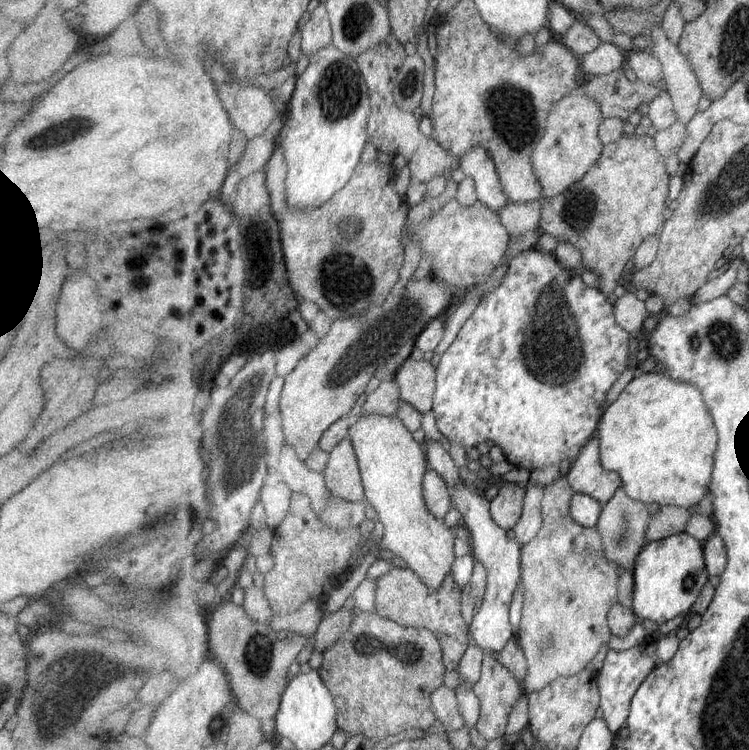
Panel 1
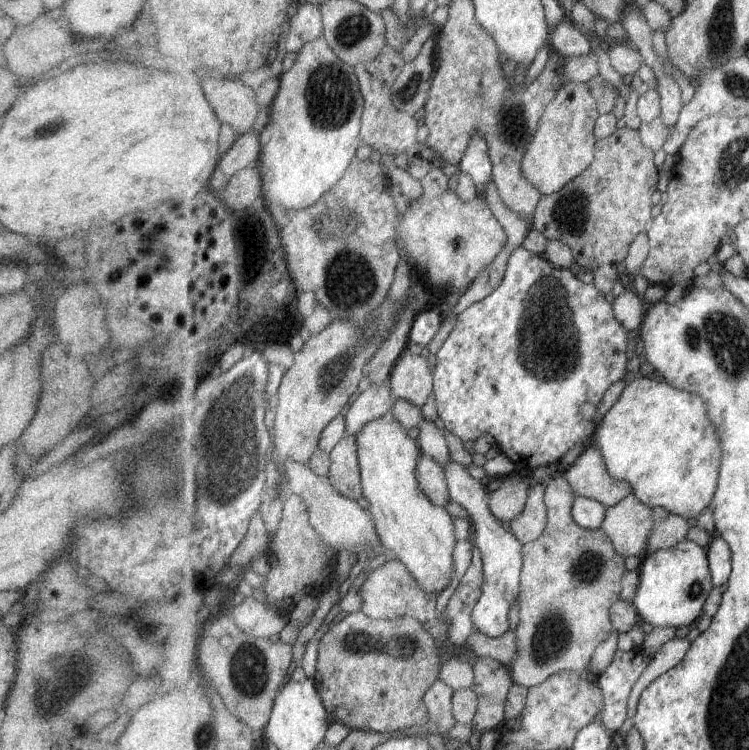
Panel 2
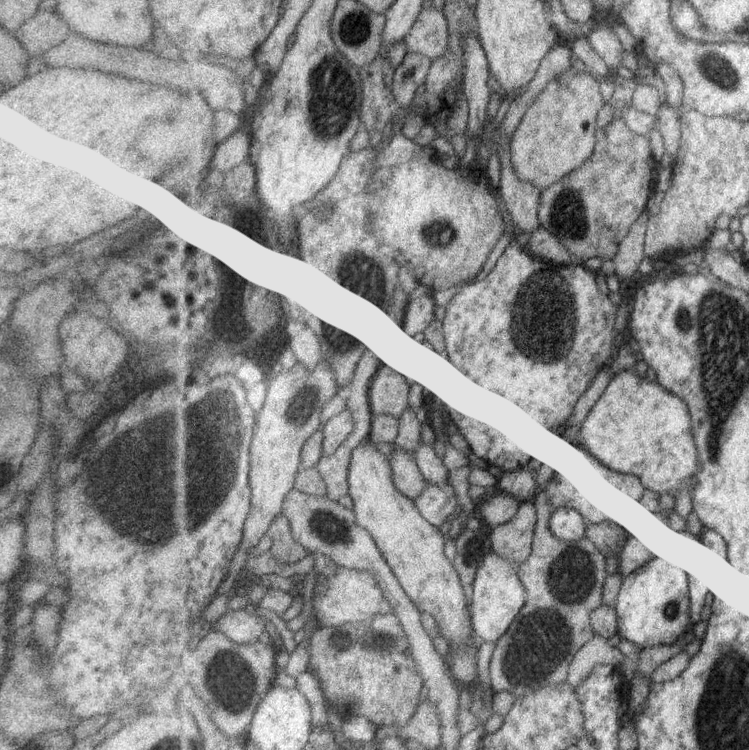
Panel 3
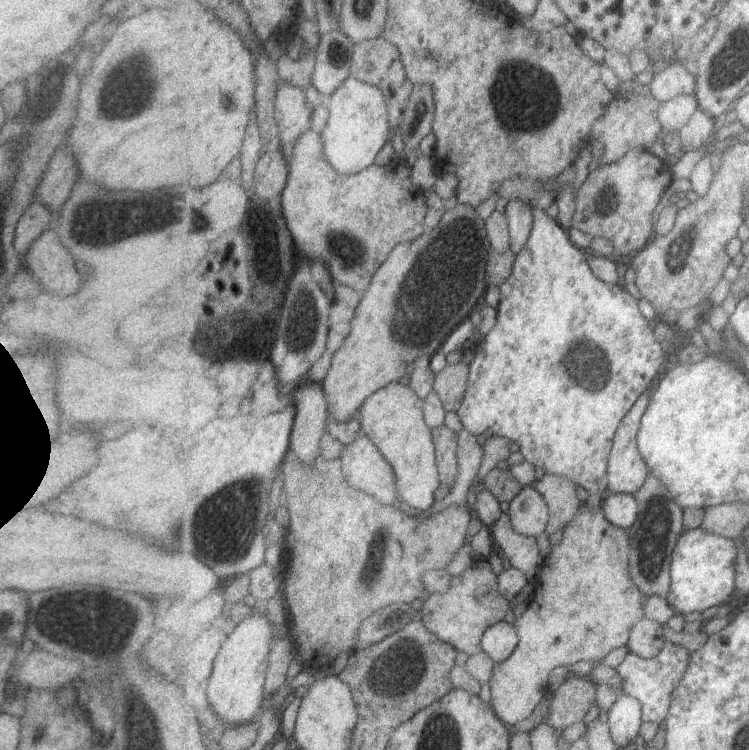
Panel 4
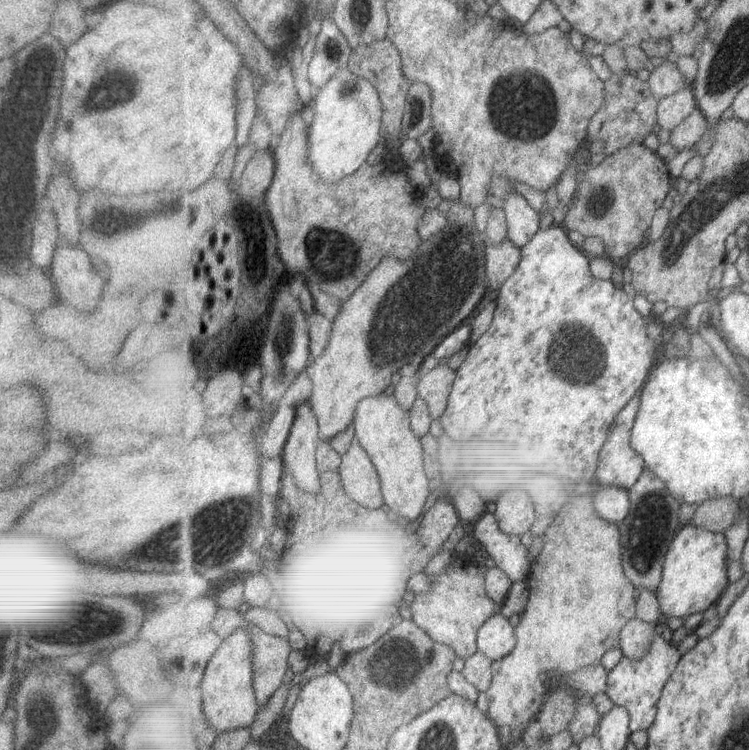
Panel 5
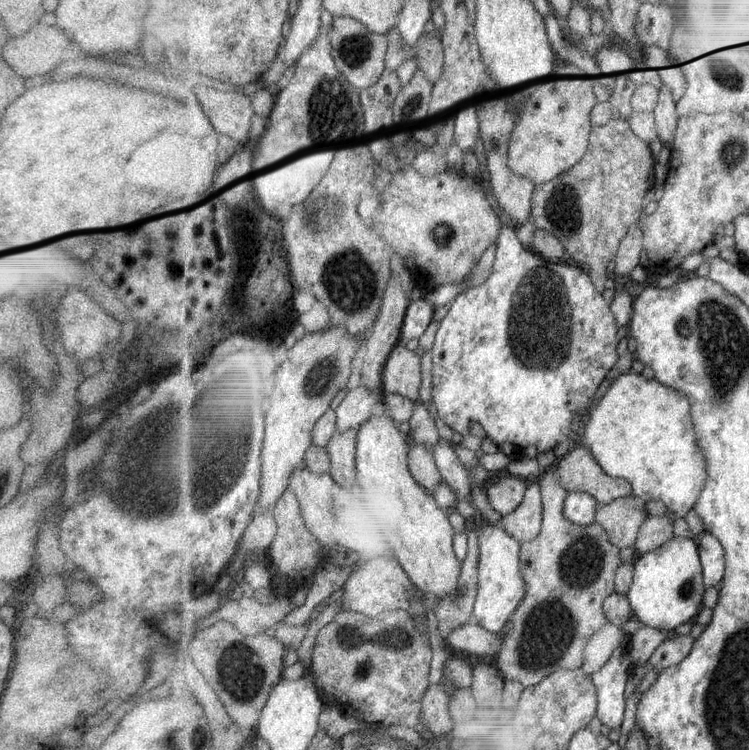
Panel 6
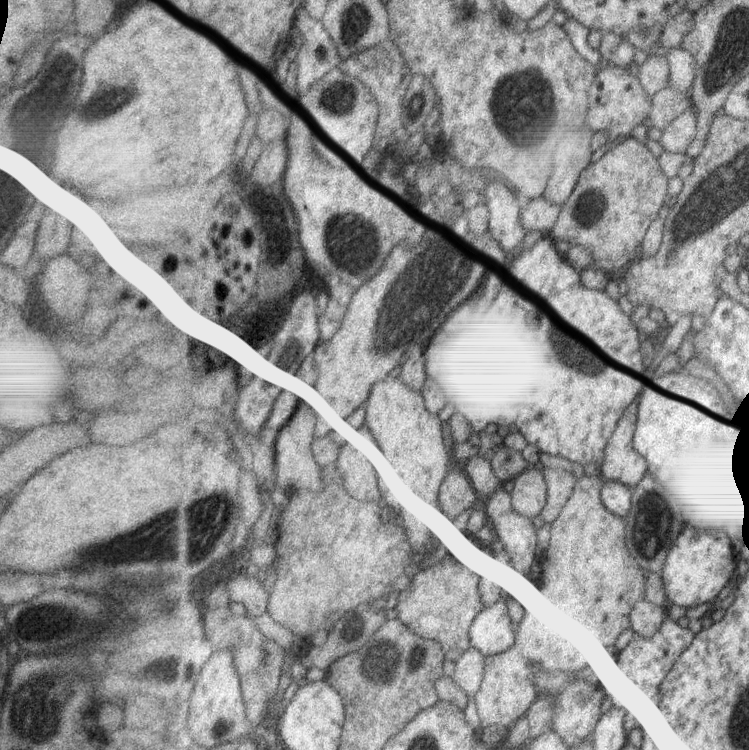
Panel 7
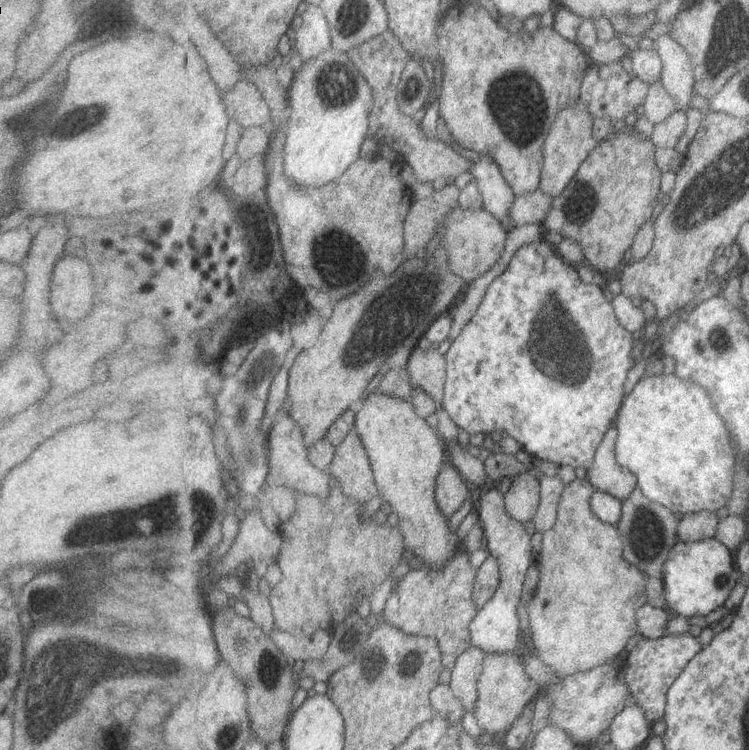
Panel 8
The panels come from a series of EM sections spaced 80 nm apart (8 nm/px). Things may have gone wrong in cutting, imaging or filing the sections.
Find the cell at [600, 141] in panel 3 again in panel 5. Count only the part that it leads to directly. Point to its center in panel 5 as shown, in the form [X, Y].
[618, 199]

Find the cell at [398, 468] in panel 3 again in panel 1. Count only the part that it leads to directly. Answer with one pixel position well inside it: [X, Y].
[440, 496]

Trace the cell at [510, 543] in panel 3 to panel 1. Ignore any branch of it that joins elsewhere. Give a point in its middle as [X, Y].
[531, 524]

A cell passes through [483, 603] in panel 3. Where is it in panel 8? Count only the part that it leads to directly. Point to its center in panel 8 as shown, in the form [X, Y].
[495, 627]

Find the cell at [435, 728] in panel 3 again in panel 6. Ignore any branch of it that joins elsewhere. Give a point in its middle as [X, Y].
[435, 703]

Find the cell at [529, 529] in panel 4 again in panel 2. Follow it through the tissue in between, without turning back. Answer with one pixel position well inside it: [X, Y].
[508, 502]

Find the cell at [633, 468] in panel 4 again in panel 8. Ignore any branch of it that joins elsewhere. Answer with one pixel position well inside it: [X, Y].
[608, 475]

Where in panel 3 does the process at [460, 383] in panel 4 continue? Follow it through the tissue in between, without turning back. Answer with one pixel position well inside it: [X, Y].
[391, 394]

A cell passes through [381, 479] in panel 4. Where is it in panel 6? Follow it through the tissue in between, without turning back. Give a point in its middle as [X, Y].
[343, 448]

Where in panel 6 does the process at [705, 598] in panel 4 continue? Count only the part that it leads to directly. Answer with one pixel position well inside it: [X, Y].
[669, 585]

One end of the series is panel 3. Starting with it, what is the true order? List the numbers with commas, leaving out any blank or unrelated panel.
3, 6, 2, 1, 8, 7, 5, 4

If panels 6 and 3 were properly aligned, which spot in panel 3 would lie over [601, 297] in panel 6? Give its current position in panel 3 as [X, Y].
[609, 294]

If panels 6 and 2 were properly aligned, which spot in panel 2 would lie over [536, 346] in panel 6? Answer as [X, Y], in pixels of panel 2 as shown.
[538, 353]

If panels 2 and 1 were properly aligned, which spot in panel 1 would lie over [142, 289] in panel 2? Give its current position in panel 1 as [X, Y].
[143, 293]

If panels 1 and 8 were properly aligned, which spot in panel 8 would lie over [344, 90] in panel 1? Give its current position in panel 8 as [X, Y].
[338, 86]

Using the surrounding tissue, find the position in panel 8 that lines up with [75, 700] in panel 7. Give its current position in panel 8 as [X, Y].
[91, 683]

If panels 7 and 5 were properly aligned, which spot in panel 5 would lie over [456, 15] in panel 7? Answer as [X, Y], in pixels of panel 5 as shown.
[449, 22]

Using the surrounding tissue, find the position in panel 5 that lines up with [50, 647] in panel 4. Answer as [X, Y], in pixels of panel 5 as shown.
[49, 651]

